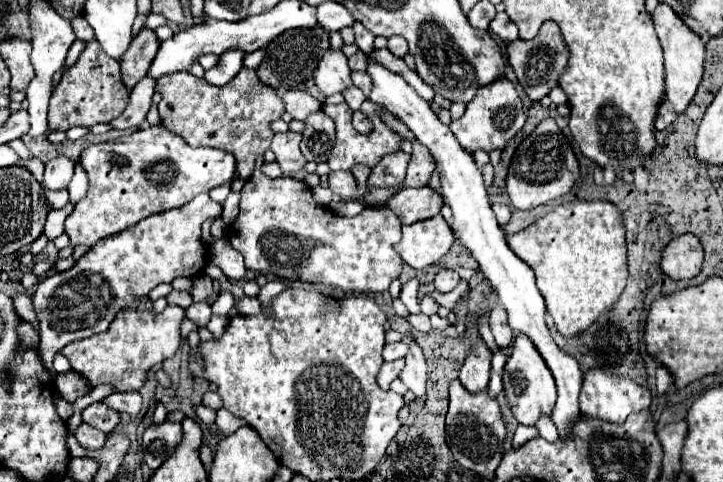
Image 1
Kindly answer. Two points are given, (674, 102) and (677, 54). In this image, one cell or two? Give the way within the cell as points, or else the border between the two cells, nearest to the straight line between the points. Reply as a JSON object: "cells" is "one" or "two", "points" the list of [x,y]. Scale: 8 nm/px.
{"cells":"one","points":[[679,78]]}

